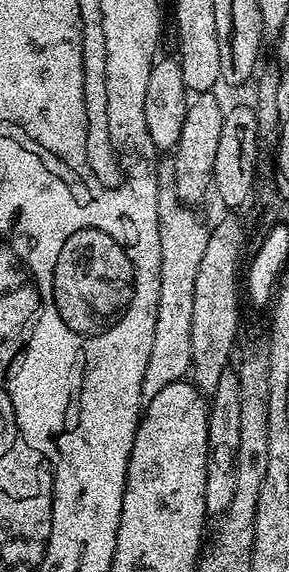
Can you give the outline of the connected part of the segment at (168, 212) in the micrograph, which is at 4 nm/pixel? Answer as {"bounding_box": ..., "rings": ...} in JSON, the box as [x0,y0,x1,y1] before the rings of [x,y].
{"bounding_box":[146,156,209,394],"rings":[[[170,156],[159,159],[159,167],[166,181],[166,195],[160,200],[158,230],[160,231],[160,285],[158,286],[158,318],[154,326],[154,346],[150,346],[150,362],[146,362],[148,392],[158,394],[162,386],[185,379],[189,375],[190,358],[190,314],[192,313],[192,291],[194,274],[202,262],[202,250],[206,250],[209,225],[196,217],[195,207],[177,200],[175,189],[175,167]]]}

